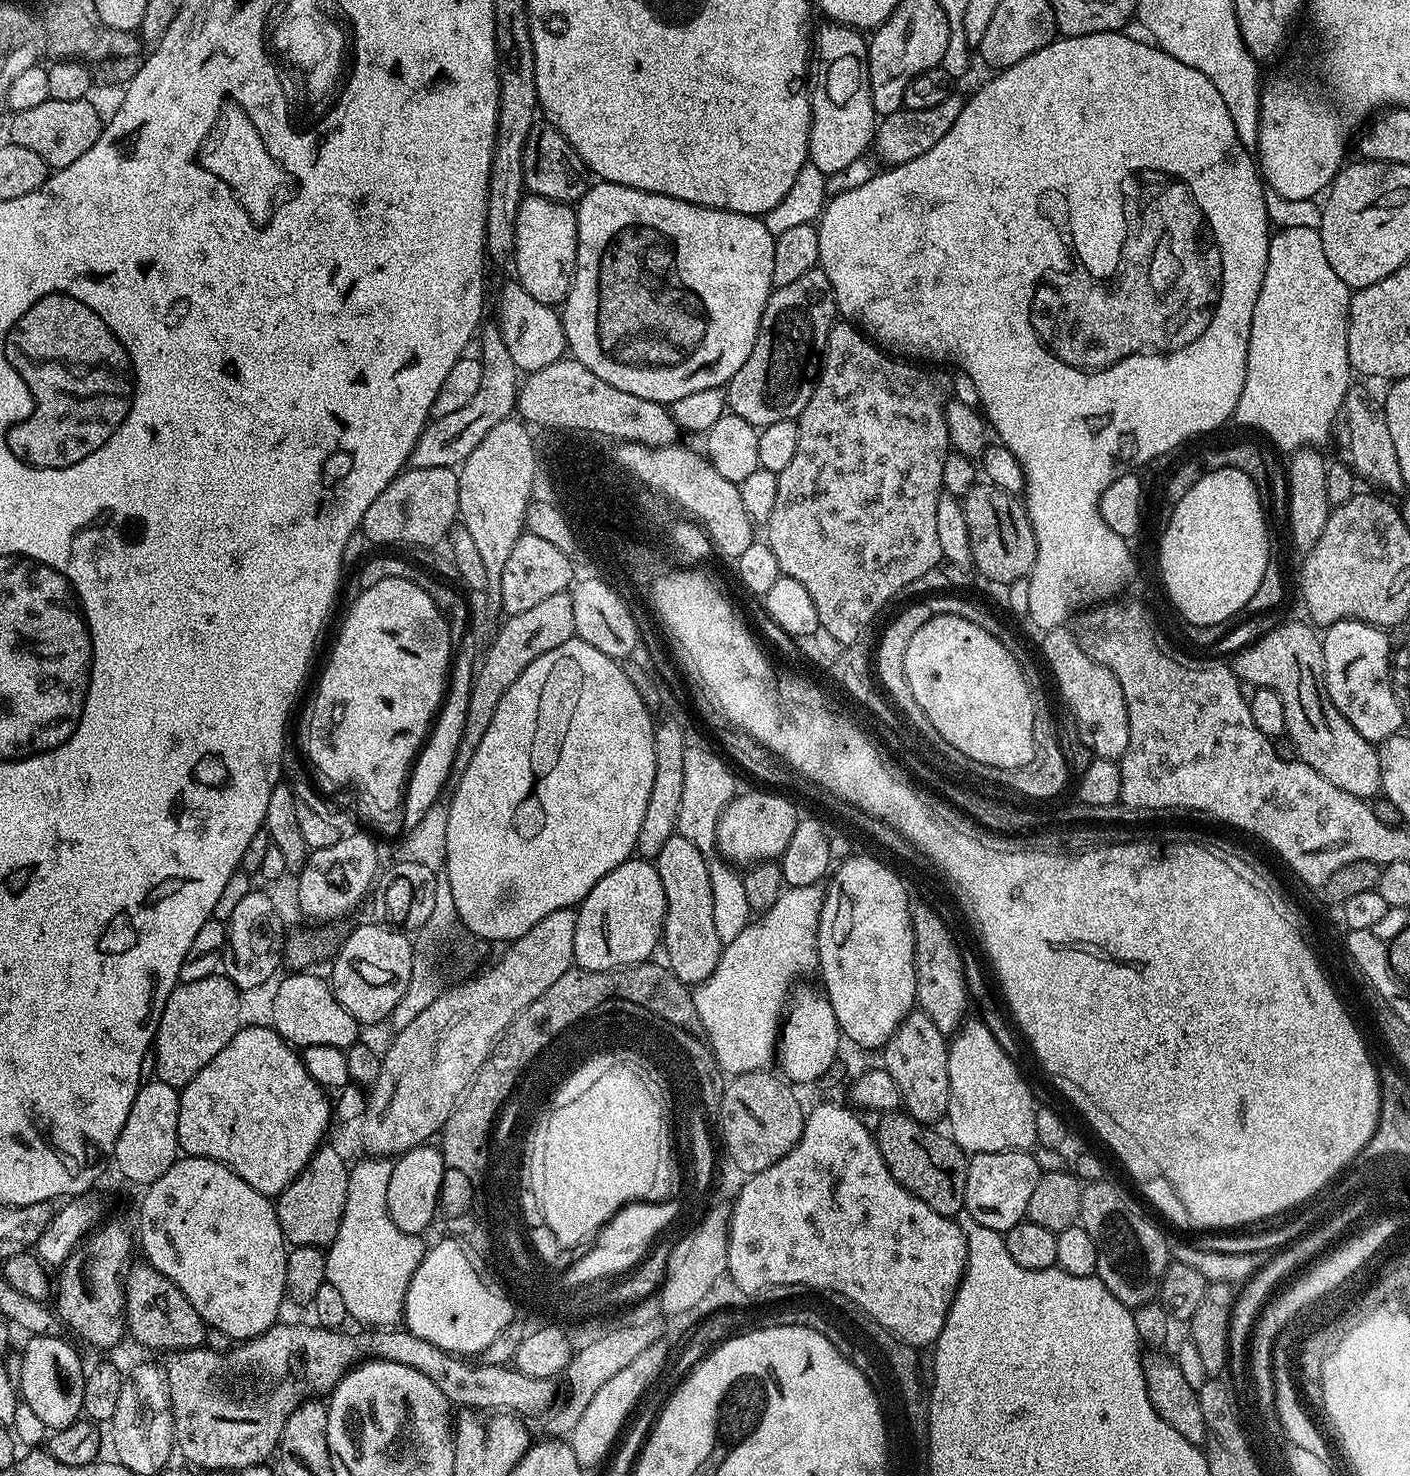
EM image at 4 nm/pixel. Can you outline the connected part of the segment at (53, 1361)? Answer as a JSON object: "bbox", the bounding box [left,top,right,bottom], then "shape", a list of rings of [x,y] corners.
{"bbox":[18,1336,86,1430],"shape":[[[33,1336],[27,1342],[20,1360],[20,1378],[18,1374],[18,1392],[23,1403],[38,1414],[48,1430],[75,1424],[84,1410],[82,1394],[86,1368],[80,1365],[79,1354],[60,1336]]]}

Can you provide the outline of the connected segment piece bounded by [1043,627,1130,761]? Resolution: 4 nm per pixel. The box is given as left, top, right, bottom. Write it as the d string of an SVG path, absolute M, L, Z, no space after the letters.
M1049 628L1043 633L1044 636L1044 660L1048 663L1048 668L1052 671L1052 676L1056 679L1056 684L1060 687L1060 696L1068 703L1070 711L1076 715L1076 720L1080 723L1080 728L1084 731L1084 740L1088 743L1088 748L1093 753L1093 757L1102 760L1119 761L1126 750L1126 742L1130 742L1130 726L1128 725L1128 715L1126 714L1126 698L1122 698L1122 686L1118 686L1118 678L1106 670L1082 646L1078 646L1075 631L1063 628Z

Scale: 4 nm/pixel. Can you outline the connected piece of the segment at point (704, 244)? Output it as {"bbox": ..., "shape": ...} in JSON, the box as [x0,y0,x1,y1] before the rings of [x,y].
{"bbox":[562,182,776,406],"shape":[[[607,182],[593,183],[587,194],[575,205],[574,211],[578,230],[576,269],[568,296],[562,305],[564,337],[568,340],[567,351],[571,359],[582,362],[582,366],[598,374],[602,382],[610,382],[610,386],[618,386],[618,390],[626,390],[626,394],[638,394],[638,398],[646,398],[665,406],[671,406],[678,398],[686,398],[686,394],[695,394],[698,390],[724,388],[729,378],[738,374],[742,362],[750,358],[764,307],[774,291],[772,279],[776,238],[773,229],[768,229],[759,216],[723,212],[717,208],[699,208],[696,204],[657,192],[643,192],[630,186]]]}

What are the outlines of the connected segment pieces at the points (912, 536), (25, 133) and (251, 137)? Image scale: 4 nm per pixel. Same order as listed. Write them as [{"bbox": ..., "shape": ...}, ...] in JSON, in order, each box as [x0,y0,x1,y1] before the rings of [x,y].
[{"bbox":[766,322,950,646],"shape":[[[837,322],[832,325],[826,338],[824,355],[820,361],[820,374],[810,394],[810,402],[800,411],[795,422],[798,426],[798,451],[794,458],[776,477],[778,494],[774,497],[774,510],[766,525],[766,542],[778,558],[782,576],[794,578],[806,586],[806,594],[814,601],[814,610],[818,610],[818,622],[831,637],[843,646],[859,641],[864,635],[864,627],[891,602],[903,593],[904,587],[922,574],[935,572],[942,564],[942,546],[938,546],[938,498],[943,489],[942,466],[950,451],[948,431],[946,430],[946,384],[932,372],[919,368],[916,364],[903,364],[900,360],[891,360],[857,325],[851,322]]]},{"bbox":[7,98,102,169],"shape":[[[50,98],[30,110],[12,112],[7,139],[25,150],[34,150],[34,154],[38,154],[38,158],[42,158],[49,169],[70,168],[100,137],[102,119],[99,110],[90,101],[85,98],[74,102],[58,102]]]},{"bbox":[195,108,300,192],"shape":[[[215,108],[210,117],[206,134],[200,138],[195,150],[195,162],[201,172],[213,176],[214,181],[222,186],[222,190],[230,192],[230,186],[223,184],[290,184],[300,192],[298,178],[292,174],[292,170],[286,166],[288,152],[280,156],[270,156],[270,150],[262,142],[260,125],[246,110],[230,110]]]}]

